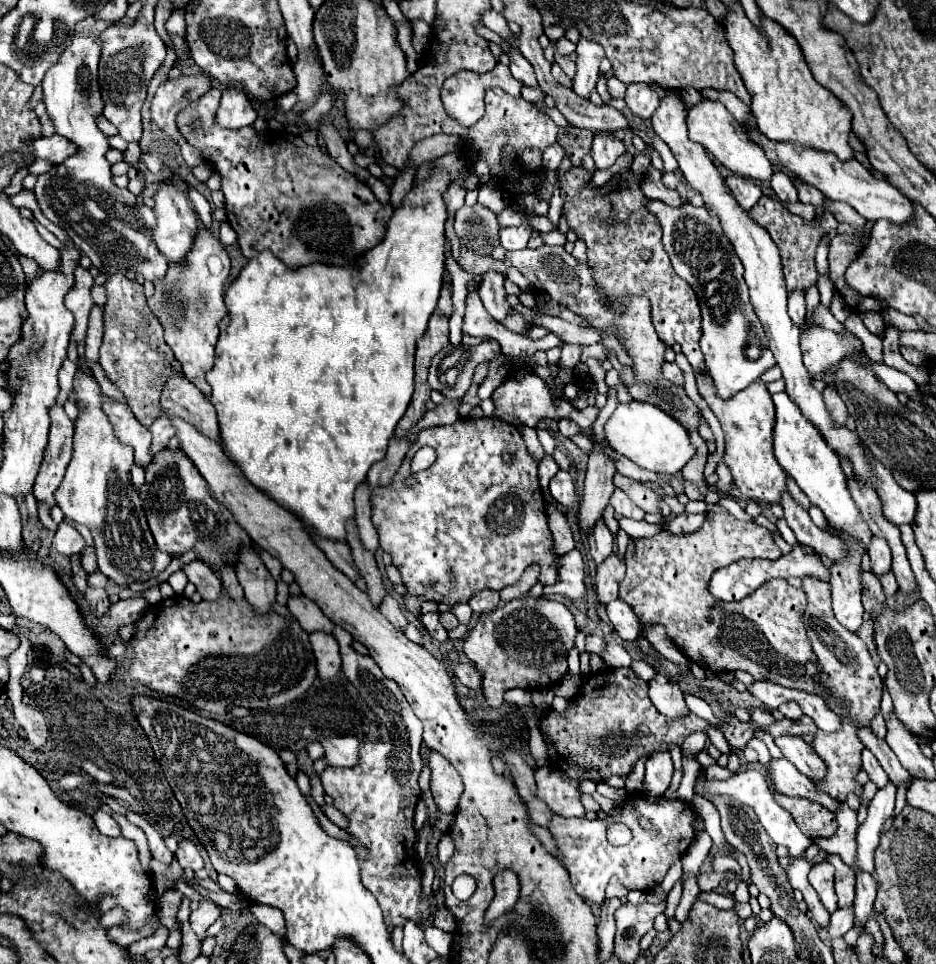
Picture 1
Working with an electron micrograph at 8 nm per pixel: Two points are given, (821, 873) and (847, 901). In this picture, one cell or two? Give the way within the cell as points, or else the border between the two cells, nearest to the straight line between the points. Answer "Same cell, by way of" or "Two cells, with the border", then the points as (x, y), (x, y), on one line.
Two cells, with the border (826, 860), (830, 864), (833, 864), (836, 868), (835, 893), (838, 895), (839, 907)

